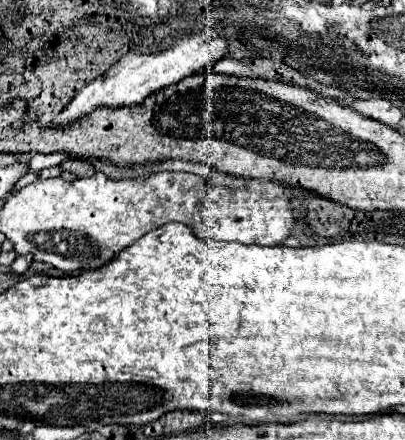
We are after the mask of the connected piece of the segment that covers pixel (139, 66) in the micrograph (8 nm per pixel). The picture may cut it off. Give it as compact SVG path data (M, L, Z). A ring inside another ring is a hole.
M206 29L200 35L188 35L188 37L180 37L170 49L162 51L162 53L150 53L150 55L136 55L136 53L128 53L124 55L114 67L110 67L110 71L102 77L98 77L96 81L92 81L90 85L86 85L68 105L70 115L76 115L76 119L86 117L88 113L92 113L98 107L110 107L110 109L118 109L118 107L128 107L128 105L138 105L142 103L150 93L178 83L182 77L188 77L196 71L208 69L212 67L216 61L220 61L226 53L226 39L220 37L214 29Z

